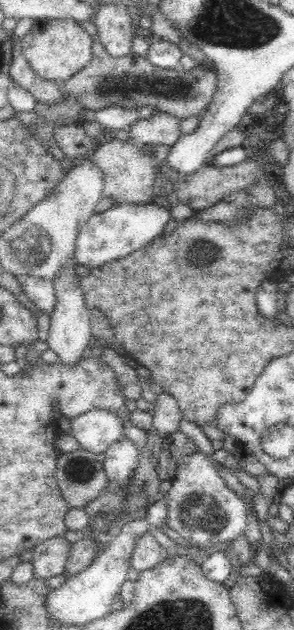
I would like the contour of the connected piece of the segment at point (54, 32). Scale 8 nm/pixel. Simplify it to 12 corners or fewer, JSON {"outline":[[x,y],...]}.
{"outline":[[71,19],[37,20],[22,37],[32,70],[57,84],[92,60]]}

